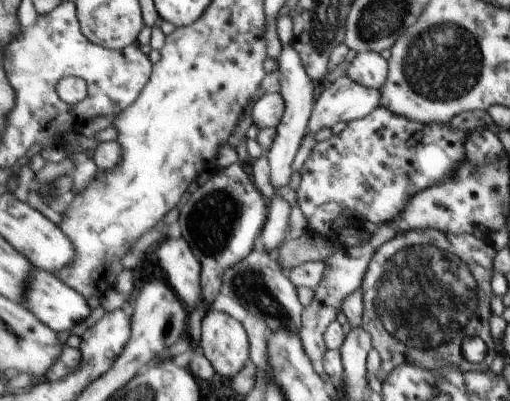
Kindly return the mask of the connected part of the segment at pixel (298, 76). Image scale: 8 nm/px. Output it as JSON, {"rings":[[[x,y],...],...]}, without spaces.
{"rings":[[[281,47],[280,56],[276,59],[278,72],[282,78],[282,89],[280,92],[282,103],[284,105],[283,116],[276,127],[273,144],[266,155],[270,166],[271,187],[288,185],[290,174],[290,163],[294,159],[296,150],[299,148],[301,137],[305,133],[306,122],[308,121],[312,106],[315,103],[315,97],[318,91],[318,85],[310,81],[309,77],[301,68],[297,53],[291,48]]]}

